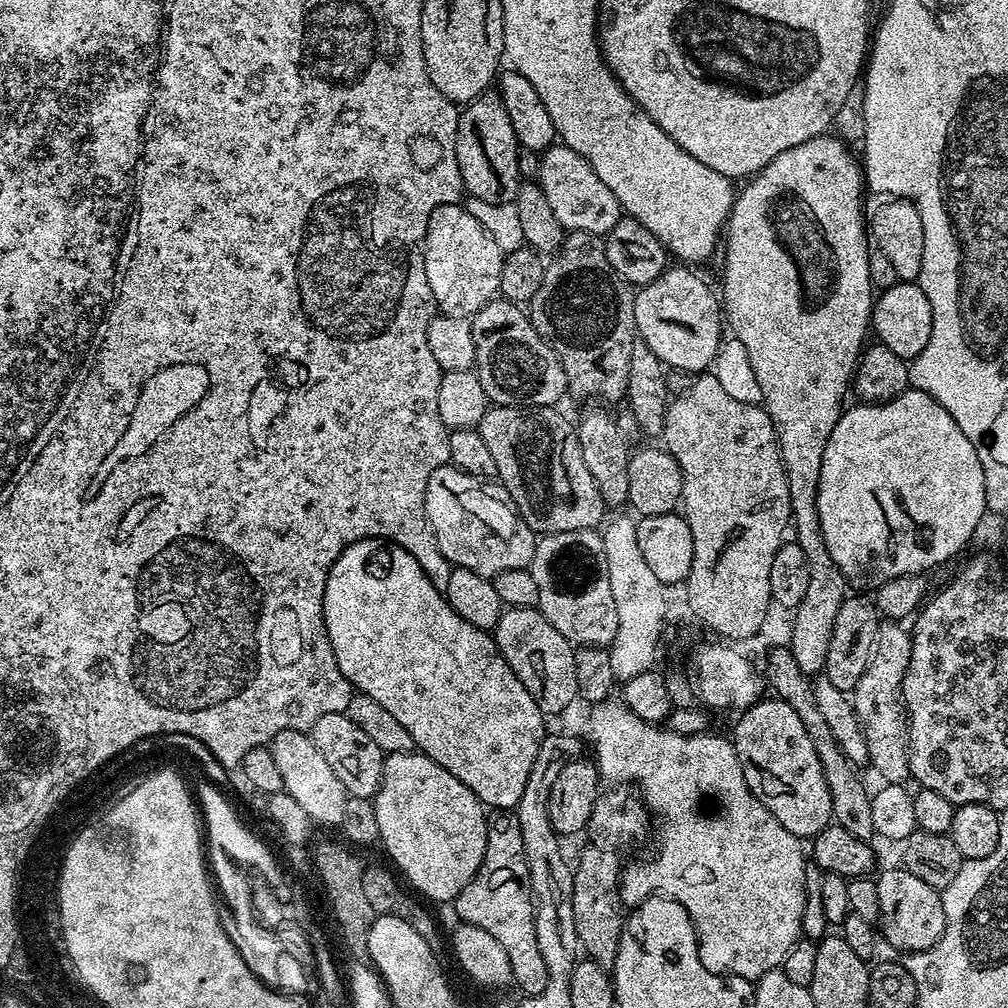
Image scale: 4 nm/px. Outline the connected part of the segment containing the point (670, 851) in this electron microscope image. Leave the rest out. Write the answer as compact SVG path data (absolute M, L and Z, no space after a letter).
M609 698L600 704L591 705L588 716L588 732L592 735L592 748L596 751L594 763L601 777L605 781L613 780L616 784L637 784L640 787L639 795L642 797L647 811L652 812L660 819L660 845L656 848L652 860L644 860L641 864L629 863L623 869L620 878L620 902L625 906L635 906L651 896L668 896L672 900L677 900L683 906L696 926L696 939L700 941L700 957L702 966L719 976L737 976L756 982L768 971L779 969L783 965L786 954L796 944L802 936L802 910L806 906L806 866L809 861L806 859L806 848L802 845L801 837L790 834L762 802L746 786L746 778L742 774L742 762L738 762L736 748L732 745L731 739L727 735L716 736L717 734L705 734L702 736L683 736L674 734L666 726L651 724L638 714L634 714L624 704L623 699Z

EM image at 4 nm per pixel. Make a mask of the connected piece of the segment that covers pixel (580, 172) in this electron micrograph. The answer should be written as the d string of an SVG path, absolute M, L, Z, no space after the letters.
M557 142L544 151L539 161L538 185L565 231L592 233L602 238L617 225L624 211L610 188L586 162L586 158L567 148L563 142Z

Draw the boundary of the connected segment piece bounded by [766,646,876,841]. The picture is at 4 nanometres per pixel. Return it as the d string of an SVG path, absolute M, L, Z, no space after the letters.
M787 646L776 648L768 656L768 672L766 671L766 684L772 688L777 697L785 700L789 706L798 713L798 718L802 721L802 726L806 726L806 734L810 734L810 742L814 742L814 750L818 754L818 762L822 762L822 774L826 778L826 786L830 790L832 799L832 818L837 824L841 824L854 838L862 838L871 841L876 836L874 830L874 817L870 810L872 796L866 785L860 781L857 765L851 764L842 754L838 742L834 742L834 734L830 734L830 725L826 723L826 718L822 718L821 711L818 710L818 702L814 702L813 681L797 668L792 651Z

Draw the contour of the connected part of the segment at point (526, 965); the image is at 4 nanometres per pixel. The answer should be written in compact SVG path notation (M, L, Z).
M500 810L488 816L486 854L482 858L482 866L458 893L454 907L463 923L478 926L486 930L486 934L494 934L502 950L506 950L506 958L510 958L512 980L524 996L542 994L542 990L546 990L546 962L538 951L538 934L534 934L532 887L522 850L522 830L518 830L515 811Z

